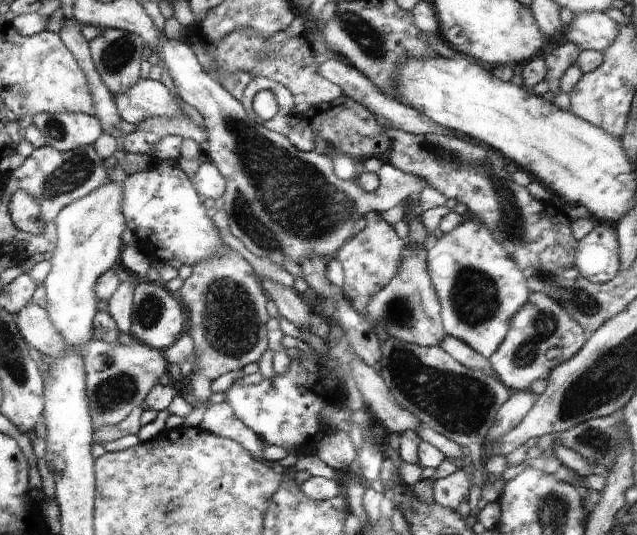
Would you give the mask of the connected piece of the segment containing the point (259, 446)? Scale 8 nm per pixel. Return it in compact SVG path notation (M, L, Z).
M225 401L207 404L198 427L210 434L234 440L255 455L255 458L264 458L263 448L269 446L233 414L233 408Z

